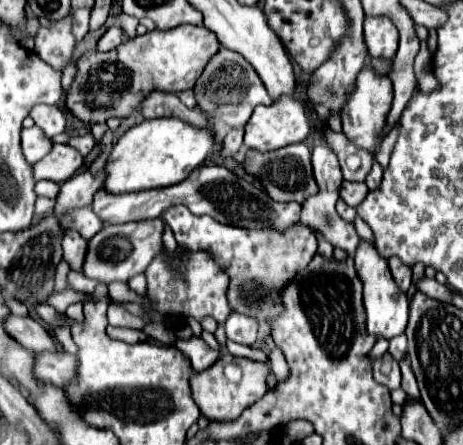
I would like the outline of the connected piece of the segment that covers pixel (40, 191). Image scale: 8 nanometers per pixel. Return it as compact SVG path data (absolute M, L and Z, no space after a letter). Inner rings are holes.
M37 181L35 193L37 193L37 195L45 195L45 197L55 199L57 193L59 193L59 185L57 185L55 181Z

